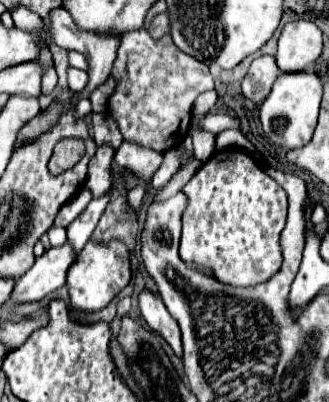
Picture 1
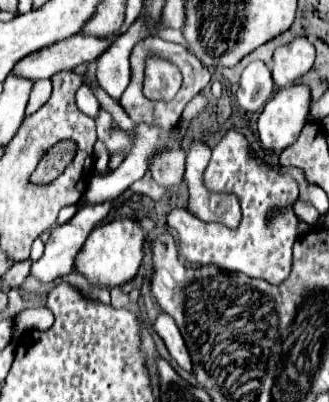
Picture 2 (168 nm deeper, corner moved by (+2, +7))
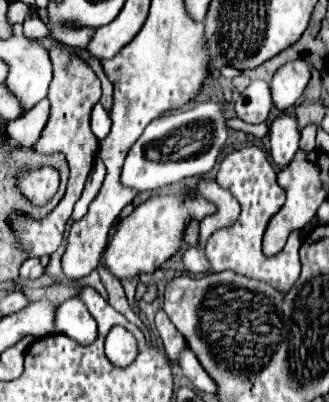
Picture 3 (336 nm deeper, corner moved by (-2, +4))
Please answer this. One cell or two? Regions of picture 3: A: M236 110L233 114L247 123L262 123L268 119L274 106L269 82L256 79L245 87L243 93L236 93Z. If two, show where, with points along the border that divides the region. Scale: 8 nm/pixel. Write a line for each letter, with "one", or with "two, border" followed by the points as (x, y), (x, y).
A: one

